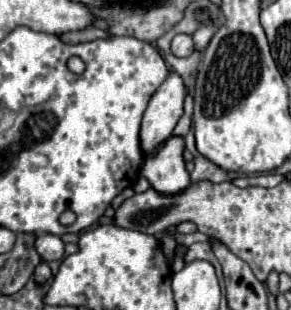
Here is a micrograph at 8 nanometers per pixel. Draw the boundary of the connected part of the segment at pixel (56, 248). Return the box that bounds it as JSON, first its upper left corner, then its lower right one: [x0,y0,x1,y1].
[35,234,63,262]

